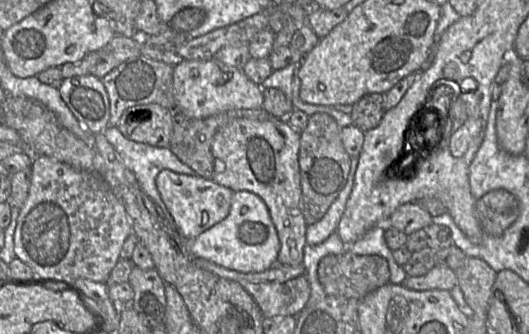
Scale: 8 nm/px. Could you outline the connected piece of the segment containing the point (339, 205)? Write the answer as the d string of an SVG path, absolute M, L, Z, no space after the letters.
M359 156L351 158L351 167L346 185L338 197L330 205L325 215L316 223L307 226L306 243L316 245L325 241L332 233L336 232L337 226L344 213L347 200L354 184L354 176L357 169Z

